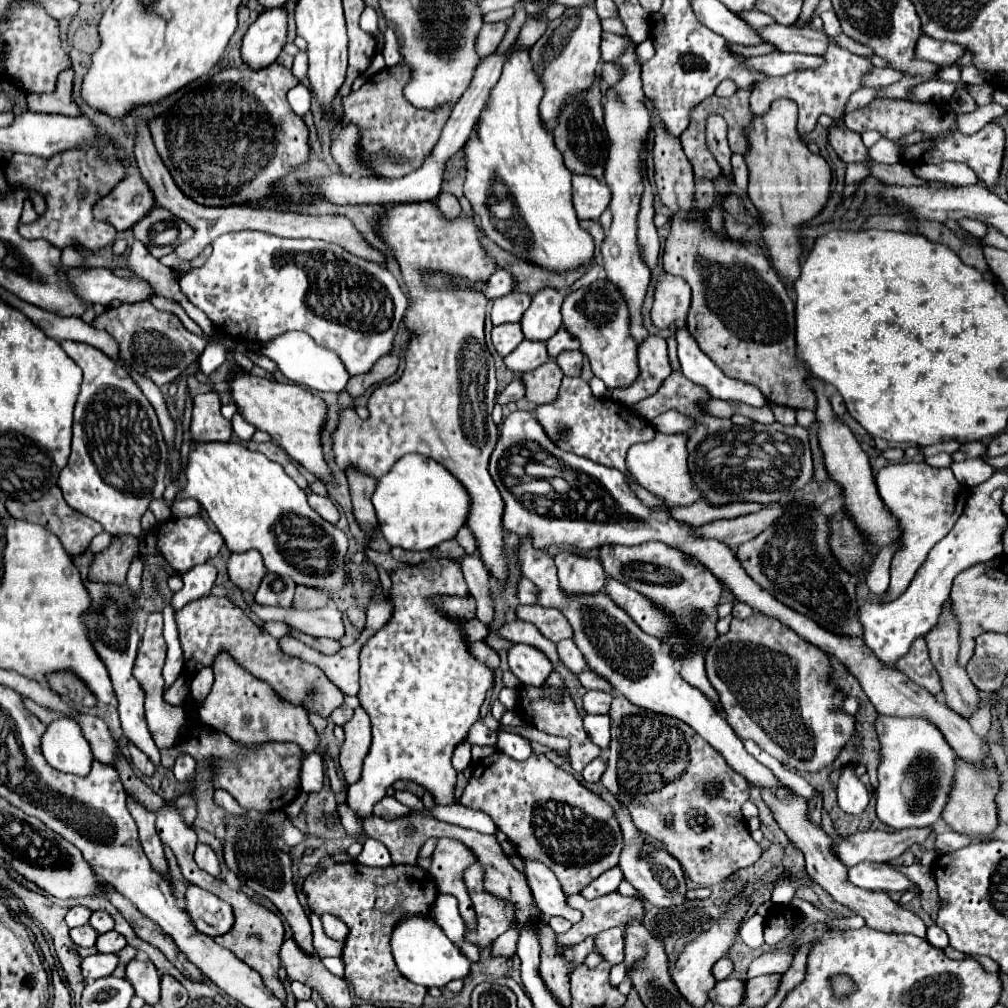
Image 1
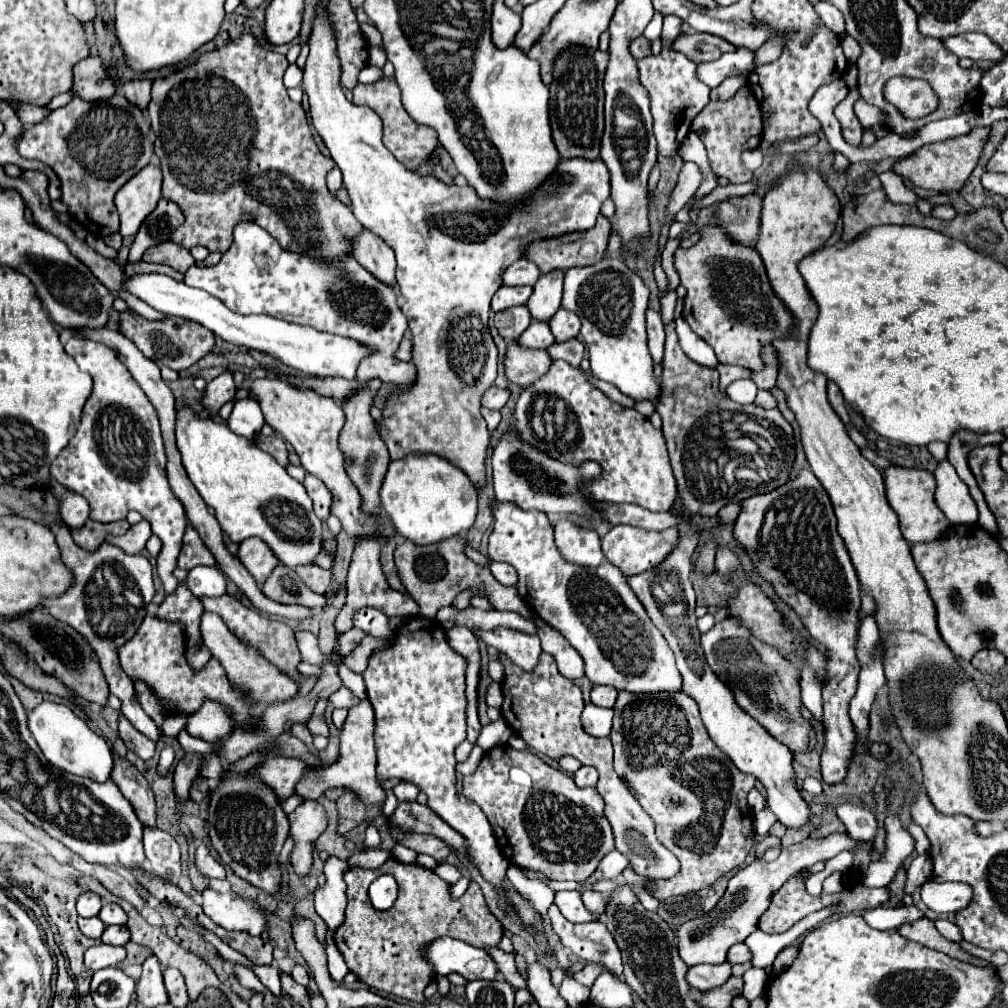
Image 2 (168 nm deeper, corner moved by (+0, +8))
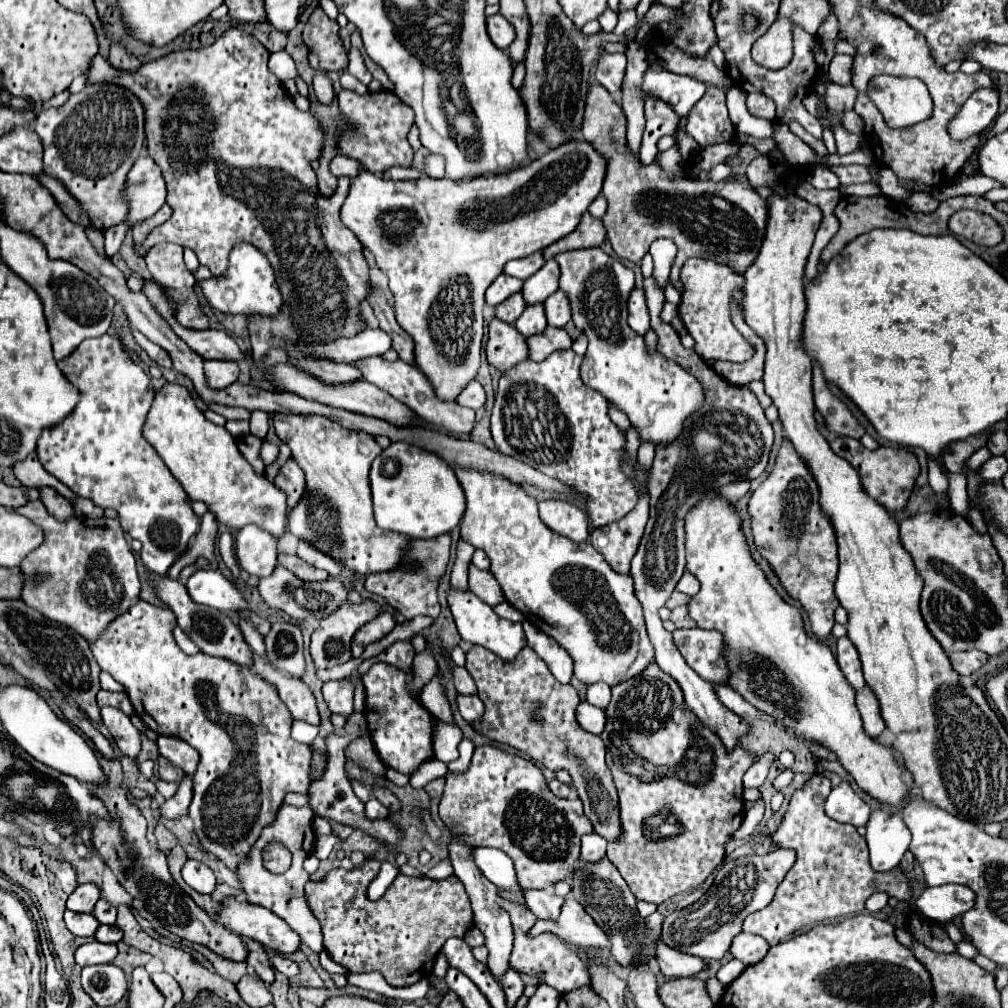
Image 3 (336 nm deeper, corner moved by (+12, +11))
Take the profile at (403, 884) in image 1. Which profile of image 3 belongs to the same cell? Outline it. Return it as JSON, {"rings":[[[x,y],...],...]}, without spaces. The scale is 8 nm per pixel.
{"rings":[[[369,858],[361,866],[353,870],[335,868],[331,870],[323,880],[319,882],[307,882],[305,885],[305,900],[311,906],[311,912],[319,918],[321,930],[323,930],[323,946],[329,952],[329,956],[345,966],[349,972],[381,972],[387,984],[395,988],[411,986],[419,980],[425,980],[433,972],[433,958],[437,958],[437,952],[447,942],[447,938],[465,938],[465,934],[473,928],[473,910],[469,896],[463,888],[463,882],[457,876],[449,876],[445,880],[431,880],[427,876],[411,878],[405,874],[399,874],[395,882],[387,888],[383,898],[377,902],[371,902],[365,892],[367,884],[375,878],[379,872],[379,860]]]}

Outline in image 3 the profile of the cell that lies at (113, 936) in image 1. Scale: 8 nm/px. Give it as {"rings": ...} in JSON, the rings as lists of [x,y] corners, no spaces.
{"rings":[[[99,926],[95,932],[95,938],[99,942],[113,942],[113,940],[121,940],[123,934],[117,926]]]}

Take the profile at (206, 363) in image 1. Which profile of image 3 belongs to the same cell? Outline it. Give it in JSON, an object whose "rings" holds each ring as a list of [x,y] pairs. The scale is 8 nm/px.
{"rings":[[[165,384],[155,394],[143,426],[143,436],[155,446],[171,474],[183,486],[185,494],[191,500],[205,502],[219,524],[233,530],[255,524],[275,540],[283,536],[289,518],[287,494],[265,476],[255,474],[251,464],[239,452],[235,438],[225,426],[217,426],[203,416],[185,386]]]}

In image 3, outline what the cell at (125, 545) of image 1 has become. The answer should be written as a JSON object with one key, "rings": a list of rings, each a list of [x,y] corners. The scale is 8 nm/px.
{"rings":[[[41,488],[41,502],[45,504],[47,512],[51,512],[53,518],[57,520],[69,520],[69,518],[75,518],[75,508],[73,504],[63,498],[61,494],[57,494],[57,490],[53,488]]]}

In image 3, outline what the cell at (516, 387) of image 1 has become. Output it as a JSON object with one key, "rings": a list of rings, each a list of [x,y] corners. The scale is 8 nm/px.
{"rings":[[[477,380],[469,382],[469,384],[465,386],[465,390],[459,394],[457,402],[459,402],[461,406],[467,406],[467,408],[473,408],[473,410],[483,408],[483,406],[485,406],[485,390],[483,390],[483,386],[481,386]]]}

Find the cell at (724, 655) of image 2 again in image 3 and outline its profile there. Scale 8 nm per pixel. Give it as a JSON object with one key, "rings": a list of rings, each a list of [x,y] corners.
{"rings":[[[675,630],[673,640],[687,664],[705,680],[713,684],[729,684],[729,668],[723,656],[727,642],[715,630]]]}

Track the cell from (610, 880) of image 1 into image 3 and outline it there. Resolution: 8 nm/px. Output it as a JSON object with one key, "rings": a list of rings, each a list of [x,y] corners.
{"rings":[[[587,834],[581,838],[581,860],[583,862],[599,862],[605,858],[607,852],[607,840],[599,838],[599,834]]]}

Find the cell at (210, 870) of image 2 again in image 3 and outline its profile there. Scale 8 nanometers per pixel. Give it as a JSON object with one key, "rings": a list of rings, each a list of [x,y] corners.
{"rings":[[[189,858],[189,860],[185,862],[181,874],[183,874],[183,880],[185,880],[191,888],[195,888],[197,892],[201,892],[201,894],[211,894],[213,888],[215,888],[213,870],[211,870],[207,864],[199,862],[199,860]]]}

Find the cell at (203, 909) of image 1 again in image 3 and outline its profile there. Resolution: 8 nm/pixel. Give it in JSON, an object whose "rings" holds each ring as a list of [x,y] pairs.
{"rings":[[[225,896],[221,902],[219,902],[219,910],[215,914],[215,922],[225,926],[227,930],[235,932],[237,936],[245,936],[245,938],[251,938],[251,940],[257,940],[261,942],[263,946],[271,948],[271,950],[279,950],[283,954],[289,954],[289,952],[295,952],[301,944],[301,938],[299,934],[295,934],[279,916],[267,912],[263,906],[257,906],[257,904],[251,904],[247,900],[239,900],[235,896]]]}

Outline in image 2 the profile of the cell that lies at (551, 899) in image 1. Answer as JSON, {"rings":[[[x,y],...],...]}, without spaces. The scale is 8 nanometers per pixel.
{"rings":[[[557,891],[557,895],[555,895],[555,905],[561,909],[561,913],[563,913],[569,921],[575,921],[575,923],[599,921],[599,917],[595,917],[595,913],[591,913],[589,909],[585,909],[579,891]]]}

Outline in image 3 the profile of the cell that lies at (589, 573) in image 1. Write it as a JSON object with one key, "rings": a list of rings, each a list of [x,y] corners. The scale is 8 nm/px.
{"rings":[[[557,500],[539,502],[539,514],[541,514],[541,520],[553,532],[573,540],[575,544],[581,544],[589,538],[587,516],[581,508],[577,508],[571,502],[557,502]]]}

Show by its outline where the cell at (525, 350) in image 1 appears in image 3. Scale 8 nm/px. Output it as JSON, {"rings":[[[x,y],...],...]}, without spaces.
{"rings":[[[543,304],[527,306],[525,312],[517,318],[515,328],[523,334],[523,338],[541,334],[547,328],[547,320],[545,320],[545,314],[543,314]]]}

